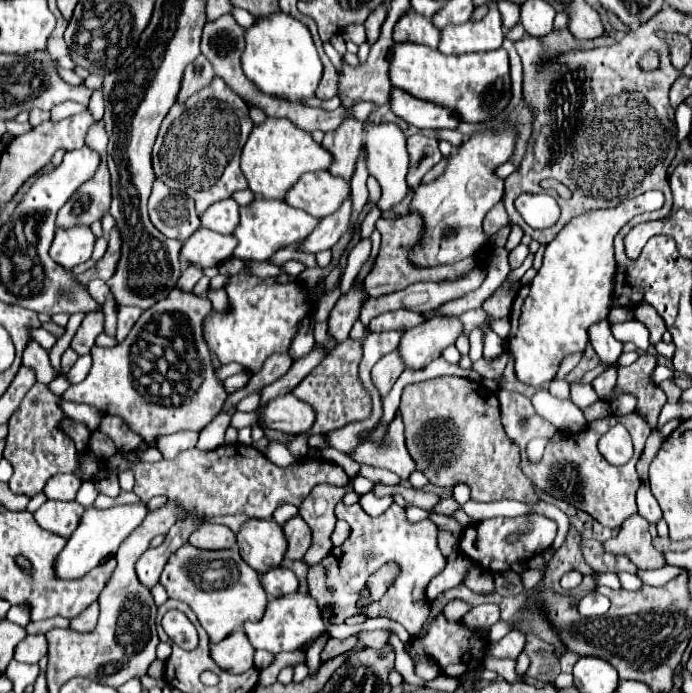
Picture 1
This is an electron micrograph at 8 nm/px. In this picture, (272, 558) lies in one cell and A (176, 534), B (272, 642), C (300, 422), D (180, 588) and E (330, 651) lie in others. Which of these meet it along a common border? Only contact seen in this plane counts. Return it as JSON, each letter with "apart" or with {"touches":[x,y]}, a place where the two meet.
{"A":{"touches":[262,518]},"B":"apart","C":"apart","D":{"touches":[246,562]},"E":"apart"}

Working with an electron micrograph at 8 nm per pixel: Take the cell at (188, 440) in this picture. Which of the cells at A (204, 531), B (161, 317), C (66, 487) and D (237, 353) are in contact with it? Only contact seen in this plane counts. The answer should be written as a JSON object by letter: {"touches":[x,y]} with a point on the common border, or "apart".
{"A":"apart","B":{"touches":[172,433]},"C":"apart","D":"apart"}

